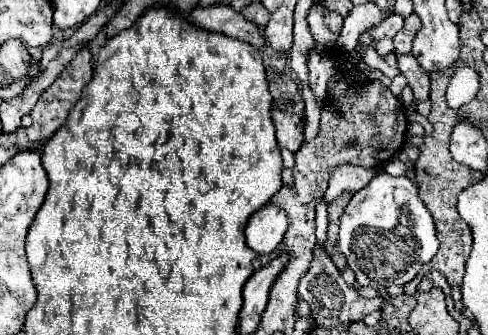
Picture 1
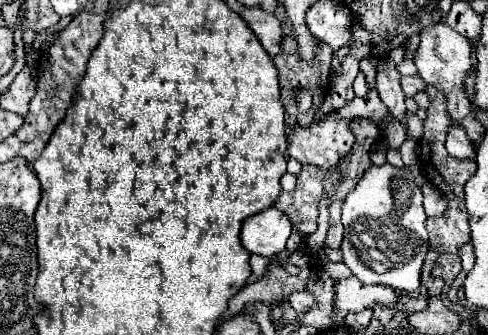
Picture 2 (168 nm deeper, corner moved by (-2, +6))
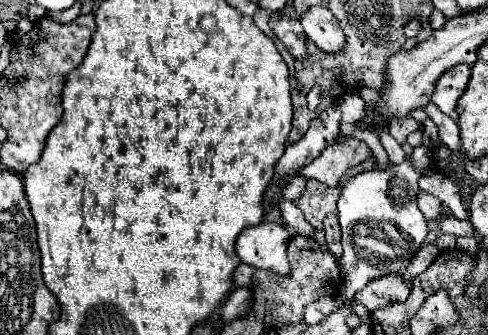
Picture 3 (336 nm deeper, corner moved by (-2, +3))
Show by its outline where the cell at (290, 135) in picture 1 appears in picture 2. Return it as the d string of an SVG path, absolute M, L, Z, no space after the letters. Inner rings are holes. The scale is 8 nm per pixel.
M326 116L310 126L288 126L288 156L302 164L314 164L324 170L338 164L354 146L354 134L348 128L350 120Z

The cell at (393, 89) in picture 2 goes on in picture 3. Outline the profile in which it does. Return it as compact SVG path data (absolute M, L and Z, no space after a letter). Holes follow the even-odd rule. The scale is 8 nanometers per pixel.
M404 117L404 119L394 119L394 121L390 123L390 127L388 127L388 133L390 133L400 145L404 145L404 143L406 143L406 137L408 137L410 133L414 133L416 129L420 129L420 125L418 125L414 119Z

